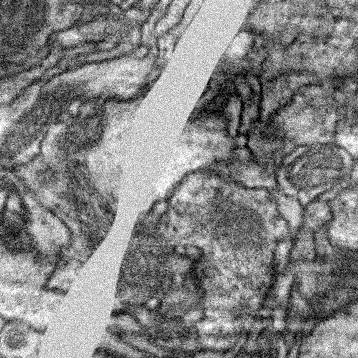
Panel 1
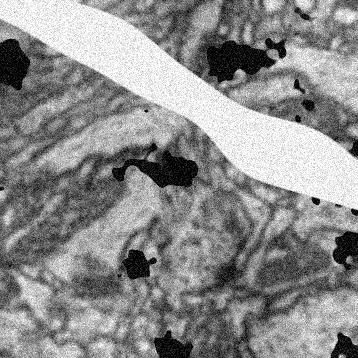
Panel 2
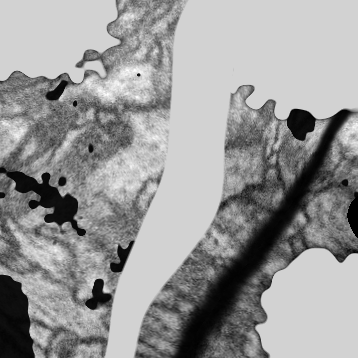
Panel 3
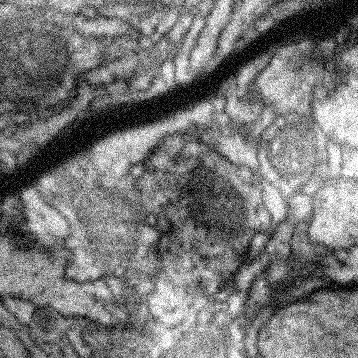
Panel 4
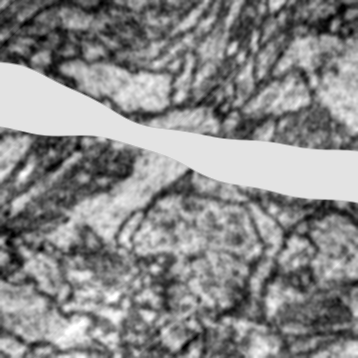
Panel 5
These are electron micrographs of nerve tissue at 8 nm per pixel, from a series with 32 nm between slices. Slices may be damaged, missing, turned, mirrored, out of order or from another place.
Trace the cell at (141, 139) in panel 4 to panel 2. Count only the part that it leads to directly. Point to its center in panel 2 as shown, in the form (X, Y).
(80, 233)

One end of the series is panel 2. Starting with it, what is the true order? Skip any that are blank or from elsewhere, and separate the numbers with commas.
2, 5, 3, 1, 4

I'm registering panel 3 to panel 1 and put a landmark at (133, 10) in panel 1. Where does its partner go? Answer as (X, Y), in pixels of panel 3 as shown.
(126, 13)

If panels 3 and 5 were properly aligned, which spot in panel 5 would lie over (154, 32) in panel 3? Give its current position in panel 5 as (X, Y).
(177, 44)

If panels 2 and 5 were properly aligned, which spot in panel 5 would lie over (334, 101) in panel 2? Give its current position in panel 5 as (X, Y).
(327, 116)

